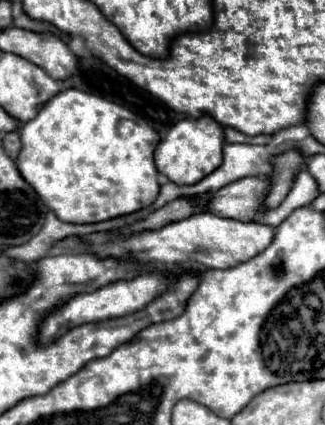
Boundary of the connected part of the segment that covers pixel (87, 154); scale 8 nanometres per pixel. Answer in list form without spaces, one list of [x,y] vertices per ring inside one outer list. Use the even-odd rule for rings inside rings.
[[[65,89],[61,93],[57,93],[53,99],[49,99],[49,103],[43,103],[39,107],[39,113],[35,115],[35,119],[27,121],[21,129],[21,151],[19,151],[19,157],[17,157],[17,169],[21,173],[21,177],[37,191],[37,195],[41,197],[41,201],[65,223],[99,223],[99,221],[107,221],[107,219],[115,219],[115,217],[121,217],[121,215],[129,215],[129,213],[135,213],[143,207],[149,207],[157,195],[159,195],[159,173],[157,173],[157,167],[153,163],[153,151],[159,143],[159,135],[157,131],[145,121],[141,119],[139,115],[135,115],[133,111],[113,103],[113,101],[107,101],[99,95],[93,95],[93,93],[85,93],[85,91],[79,91],[79,89]]]

